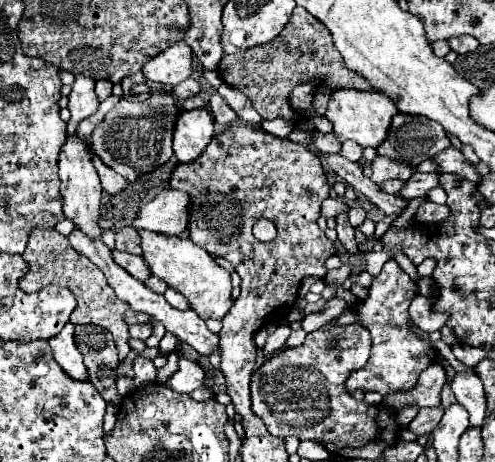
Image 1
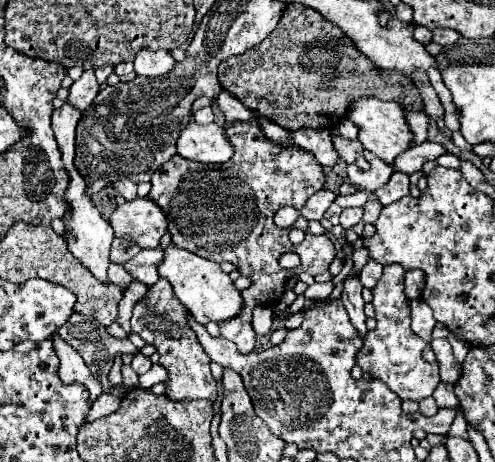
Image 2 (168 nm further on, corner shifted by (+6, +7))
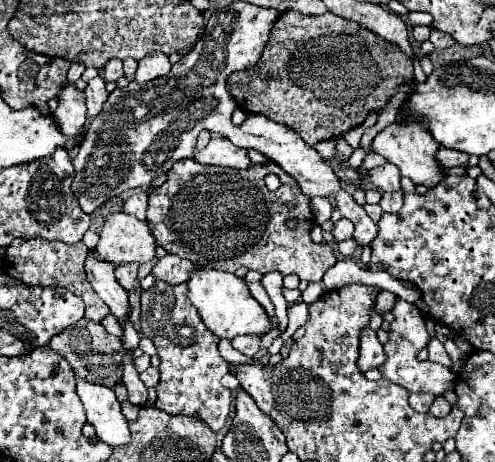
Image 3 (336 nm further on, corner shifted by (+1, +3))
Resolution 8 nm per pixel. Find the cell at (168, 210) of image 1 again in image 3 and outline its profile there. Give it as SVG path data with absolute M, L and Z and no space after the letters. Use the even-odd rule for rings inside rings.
M125 212L111 214L103 230L99 232L99 244L95 246L95 258L113 262L115 266L129 262L149 262L155 258L155 240L149 236L147 222L137 222Z

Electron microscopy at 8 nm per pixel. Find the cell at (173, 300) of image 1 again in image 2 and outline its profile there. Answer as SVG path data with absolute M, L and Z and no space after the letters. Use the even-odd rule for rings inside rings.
M158 280L148 290L148 302L136 304L132 314L132 330L146 340L146 344L154 344L160 354L160 364L170 370L170 378L166 380L166 396L172 400L184 400L184 398L206 398L210 402L216 402L218 390L216 380L210 374L210 358L202 350L200 342L196 340L196 334L192 328L184 322L186 308L176 300L176 294L172 292L172 286L166 280Z

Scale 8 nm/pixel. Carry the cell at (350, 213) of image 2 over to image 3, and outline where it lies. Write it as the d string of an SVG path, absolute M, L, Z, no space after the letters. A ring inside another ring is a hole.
M341 218L339 222L333 224L331 234L333 234L335 242L343 242L343 240L347 240L347 238L353 236L353 224L349 224L349 220L343 220L343 218Z

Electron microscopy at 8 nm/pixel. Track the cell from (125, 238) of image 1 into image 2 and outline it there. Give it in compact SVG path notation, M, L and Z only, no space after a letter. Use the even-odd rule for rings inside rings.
M114 238L112 242L112 250L110 250L110 260L112 262L120 262L124 264L126 260L134 258L140 252L140 248L136 244L132 244L130 240L122 240L122 238Z

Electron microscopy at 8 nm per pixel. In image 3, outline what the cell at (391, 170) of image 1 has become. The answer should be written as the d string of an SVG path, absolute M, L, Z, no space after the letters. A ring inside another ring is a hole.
M441 148L441 150L437 152L437 160L441 162L441 166L453 168L453 166L463 166L463 164L469 160L469 154L465 154L465 152L453 152L453 150Z

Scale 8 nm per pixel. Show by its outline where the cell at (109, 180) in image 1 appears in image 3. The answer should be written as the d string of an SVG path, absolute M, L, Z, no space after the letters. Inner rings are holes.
M135 192L131 198L127 198L127 202L123 204L123 212L135 216L137 220L145 220L145 212L147 212L147 194Z

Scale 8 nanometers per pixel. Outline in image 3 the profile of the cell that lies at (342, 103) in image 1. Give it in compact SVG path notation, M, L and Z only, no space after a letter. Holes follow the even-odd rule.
M393 122L383 132L377 134L377 138L373 140L373 148L377 154L385 156L391 164L395 164L401 170L401 176L411 178L413 184L423 184L431 190L445 178L443 166L435 158L439 144L429 136L429 132L421 124L397 124L397 122Z

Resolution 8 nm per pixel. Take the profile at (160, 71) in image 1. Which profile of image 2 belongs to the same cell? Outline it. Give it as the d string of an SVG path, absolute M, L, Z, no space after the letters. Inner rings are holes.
M144 50L140 54L136 54L134 58L134 70L138 76L148 76L148 78L156 78L156 76L164 76L166 72L170 72L174 68L176 60L172 58L172 54L168 50Z

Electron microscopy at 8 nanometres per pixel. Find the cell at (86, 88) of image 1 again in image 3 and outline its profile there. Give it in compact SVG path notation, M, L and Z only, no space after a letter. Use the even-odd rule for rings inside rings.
M101 76L93 78L93 80L89 82L89 86L85 88L85 94L87 94L87 116L93 118L93 116L97 116L97 114L101 112L105 100L107 100L107 96L109 96L109 92L105 90L103 78L101 78Z

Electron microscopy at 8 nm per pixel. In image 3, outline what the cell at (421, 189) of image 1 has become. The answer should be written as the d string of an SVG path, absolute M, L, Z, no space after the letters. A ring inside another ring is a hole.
M395 192L395 194L383 194L381 198L381 208L383 212L399 212L403 206L403 192Z

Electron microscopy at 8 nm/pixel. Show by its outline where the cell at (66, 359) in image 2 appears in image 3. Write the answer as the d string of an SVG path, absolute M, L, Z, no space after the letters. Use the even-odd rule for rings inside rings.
M77 380L77 394L85 406L87 422L97 430L97 438L109 446L125 446L131 442L129 422L121 414L121 404L111 388Z

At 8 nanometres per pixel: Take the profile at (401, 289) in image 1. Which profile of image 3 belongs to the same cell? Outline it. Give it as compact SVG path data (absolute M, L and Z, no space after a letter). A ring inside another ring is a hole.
M397 298L395 308L391 310L395 314L395 322L391 324L389 330L389 342L385 344L385 354L387 362L379 368L383 372L383 378L407 388L409 392L431 392L431 394L443 394L445 390L453 388L455 376L441 364L433 364L431 360L419 362L417 352L423 350L429 342L429 334L425 330L425 318L417 310L415 304L409 304L401 298Z

